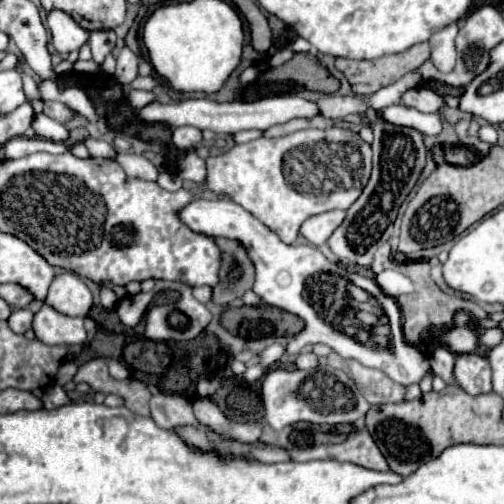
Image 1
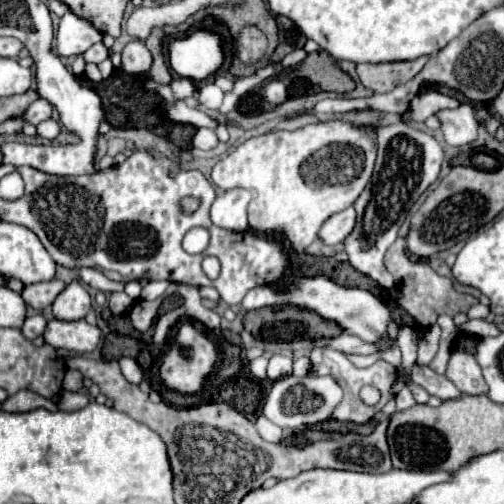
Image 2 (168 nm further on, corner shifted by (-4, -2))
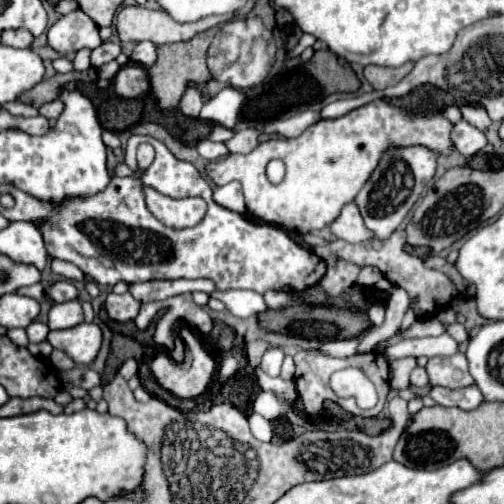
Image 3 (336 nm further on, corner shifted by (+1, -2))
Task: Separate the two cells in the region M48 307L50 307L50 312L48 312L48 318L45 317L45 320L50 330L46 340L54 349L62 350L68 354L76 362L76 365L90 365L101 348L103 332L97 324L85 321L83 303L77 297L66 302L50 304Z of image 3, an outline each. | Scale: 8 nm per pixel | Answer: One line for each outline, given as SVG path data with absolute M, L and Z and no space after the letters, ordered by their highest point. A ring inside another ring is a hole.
M78 297L66 302L53 303L48 307L50 312L45 320L50 330L65 330L85 321L83 303Z
M82 321L81 324L65 330L49 330L46 340L54 349L68 354L76 365L90 365L98 355L102 344L102 330L93 323Z

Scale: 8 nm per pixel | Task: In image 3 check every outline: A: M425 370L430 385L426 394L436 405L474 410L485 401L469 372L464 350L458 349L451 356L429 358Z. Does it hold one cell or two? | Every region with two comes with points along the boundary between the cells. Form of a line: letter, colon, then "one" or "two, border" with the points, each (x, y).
A: two, border (474, 385), (456, 388), (443, 387), (441, 385), (430, 387)

